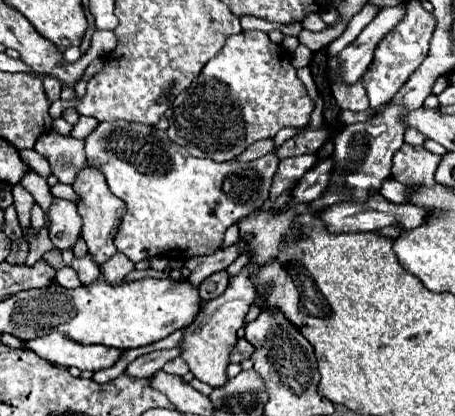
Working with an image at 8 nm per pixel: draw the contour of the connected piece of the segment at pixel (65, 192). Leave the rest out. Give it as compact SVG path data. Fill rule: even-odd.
M58 182L58 184L52 188L52 196L56 196L56 198L66 198L66 200L72 200L72 202L78 200L78 196L76 196L74 190L72 190L72 186L70 186L70 184L62 184L62 182Z

